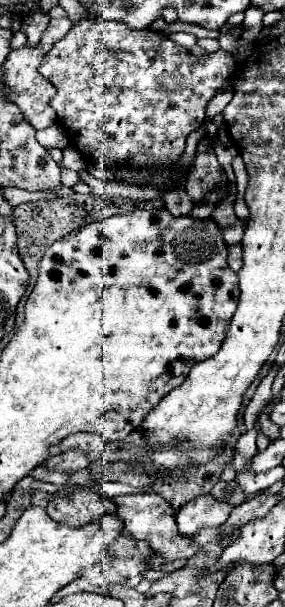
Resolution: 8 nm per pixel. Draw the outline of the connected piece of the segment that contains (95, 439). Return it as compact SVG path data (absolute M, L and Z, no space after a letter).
M72 433L68 437L64 437L60 443L52 445L50 447L50 455L58 455L70 447L78 447L78 449L86 449L90 459L98 459L100 453L102 453L102 447L104 447L104 441L100 435L96 433Z

